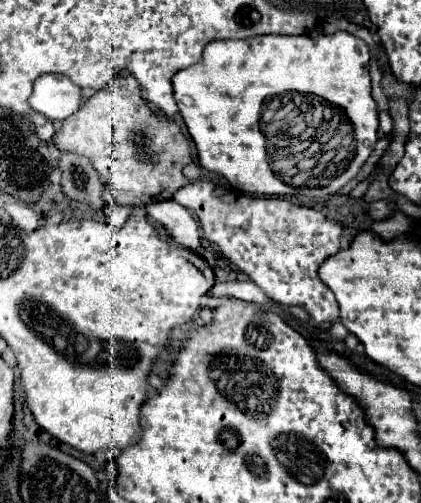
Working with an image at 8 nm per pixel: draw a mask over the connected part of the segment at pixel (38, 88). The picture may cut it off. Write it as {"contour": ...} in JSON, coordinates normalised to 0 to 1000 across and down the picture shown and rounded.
{"contour":[[[105,149],[81,161],[71,213],[119,241],[152,241],[200,209],[190,173],[157,149]]]}

